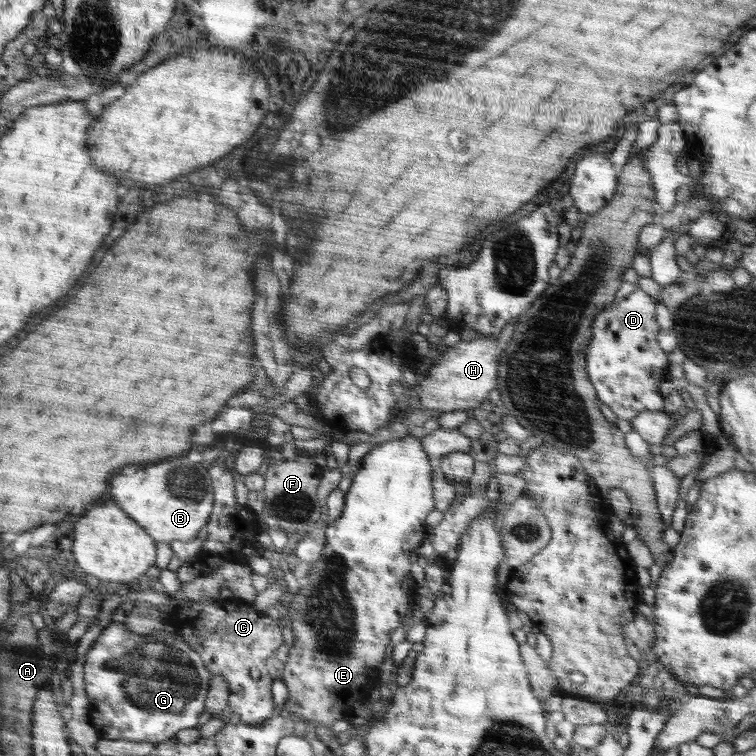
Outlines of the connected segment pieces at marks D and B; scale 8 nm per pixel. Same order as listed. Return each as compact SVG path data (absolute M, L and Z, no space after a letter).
M642 289L635 290L629 296L609 304L596 315L592 328L592 340L586 352L586 375L594 385L598 399L610 407L618 417L631 421L644 411L663 411L664 397L659 386L669 377L667 353L658 345L656 335L660 326L656 323L656 304Z
M186 456L164 458L164 462L152 462L152 466L132 466L128 474L116 476L116 482L112 482L112 498L156 542L194 540L214 506L209 471L208 465L188 461Z

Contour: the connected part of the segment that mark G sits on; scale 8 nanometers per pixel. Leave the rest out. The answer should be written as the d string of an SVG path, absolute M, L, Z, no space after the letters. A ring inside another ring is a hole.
M111 624L88 650L84 672L90 722L102 740L173 740L180 730L196 727L206 710L210 671L182 638L134 634L122 624Z

